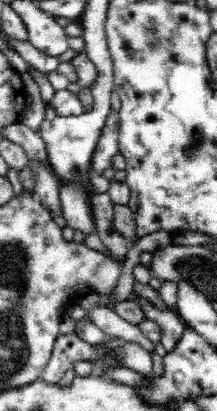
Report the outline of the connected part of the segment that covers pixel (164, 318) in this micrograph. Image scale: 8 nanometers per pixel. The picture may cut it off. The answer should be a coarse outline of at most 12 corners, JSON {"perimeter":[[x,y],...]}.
{"perimeter":[[143,301],[149,320],[159,322],[160,343],[173,353],[185,329],[174,309],[160,312]]}

